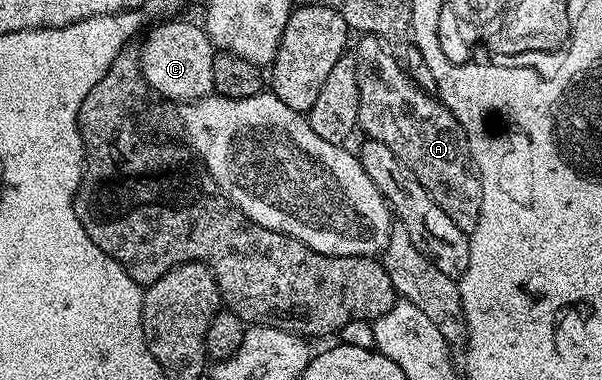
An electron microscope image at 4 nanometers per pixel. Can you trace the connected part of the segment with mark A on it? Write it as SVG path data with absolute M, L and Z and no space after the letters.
M362 35L359 43L352 47L352 54L356 61L356 85L360 89L360 109L358 110L358 127L366 130L365 134L376 141L384 141L384 145L388 145L388 149L392 149L392 153L396 153L396 157L403 163L405 167L412 173L412 177L416 177L416 181L420 181L420 185L424 185L424 189L429 193L439 211L448 213L448 217L452 217L452 221L456 221L456 225L462 231L467 233L476 230L480 221L480 205L482 204L482 180L472 170L471 164L468 162L468 148L466 146L466 134L464 129L456 121L456 117L446 108L442 100L433 94L425 95L412 80L406 76L406 71L385 51L383 40L377 39L374 35Z

